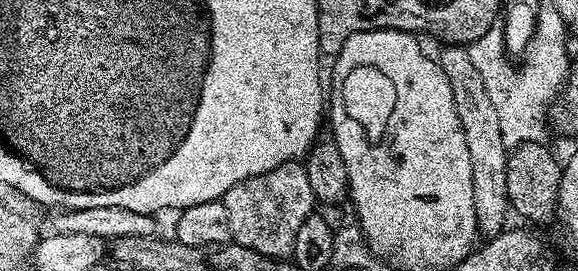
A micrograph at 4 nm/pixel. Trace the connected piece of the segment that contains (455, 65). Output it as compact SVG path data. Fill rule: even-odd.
M446 44L443 48L444 59L439 69L447 76L451 84L451 96L455 96L455 112L459 112L459 120L463 128L463 136L467 140L467 152L471 155L471 192L475 192L475 216L477 229L482 235L492 236L500 234L506 229L505 217L510 217L511 207L507 196L507 160L509 150L503 142L502 129L499 128L499 114L495 110L495 103L491 100L487 85L479 77L475 64L471 64L471 56L464 45Z

